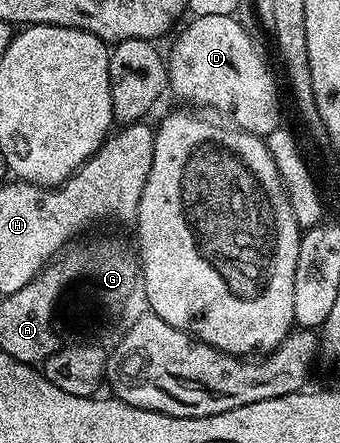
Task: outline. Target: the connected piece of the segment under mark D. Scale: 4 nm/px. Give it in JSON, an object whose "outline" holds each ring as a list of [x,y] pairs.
{"outline":[[[193,16],[190,24],[176,33],[177,41],[173,49],[167,52],[167,88],[181,100],[189,104],[198,104],[201,108],[218,108],[230,116],[230,121],[244,132],[259,137],[267,137],[282,123],[281,104],[277,101],[277,84],[269,73],[263,57],[253,45],[254,37],[245,31],[233,16]]]}

